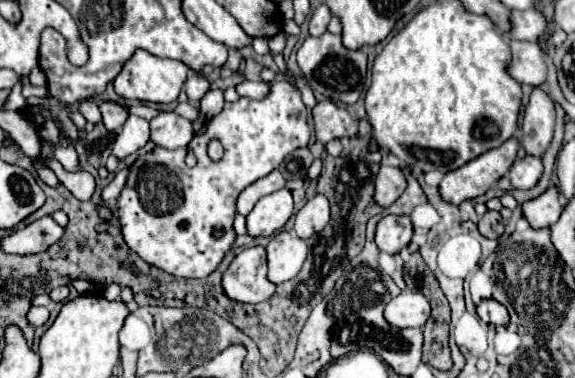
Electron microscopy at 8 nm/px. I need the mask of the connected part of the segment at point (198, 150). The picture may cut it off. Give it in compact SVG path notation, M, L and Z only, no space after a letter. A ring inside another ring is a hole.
M273 81L271 91L265 99L239 97L233 103L225 103L223 111L209 119L205 133L195 135L187 147L175 149L175 151L155 147L151 153L139 157L131 165L127 185L119 195L119 219L121 219L123 237L127 245L149 265L155 265L167 273L173 273L177 277L207 277L217 269L217 265L229 251L231 243L235 241L233 217L235 217L237 195L247 185L255 183L257 179L277 169L279 163L293 149L305 147L309 143L309 137L311 137L311 131L307 127L305 103L301 101L299 89L289 81ZM213 137L217 137L225 149L223 159L217 163L207 155L207 143ZM187 149L193 149L197 157L195 167L185 165ZM219 229L223 231L221 237L215 235L215 231Z

